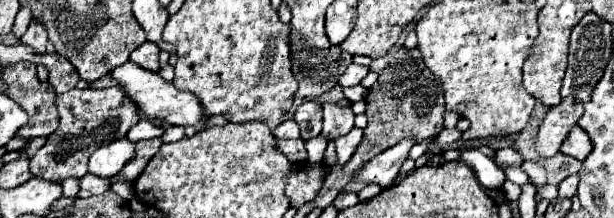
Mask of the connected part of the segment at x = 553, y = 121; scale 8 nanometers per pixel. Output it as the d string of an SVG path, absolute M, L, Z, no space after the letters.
M564 97L560 105L550 107L538 127L538 137L534 143L536 151L542 157L556 155L568 131L576 125L582 113L584 113L582 103L576 101L574 97Z

